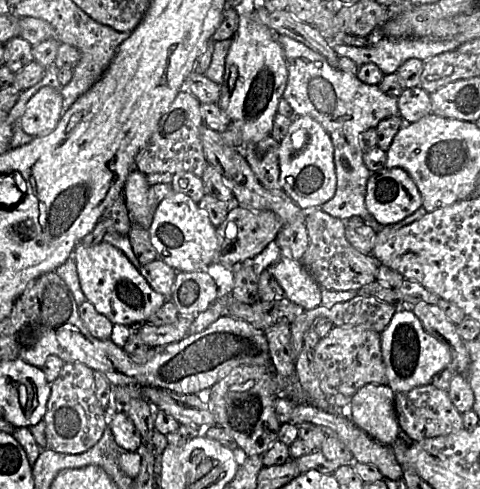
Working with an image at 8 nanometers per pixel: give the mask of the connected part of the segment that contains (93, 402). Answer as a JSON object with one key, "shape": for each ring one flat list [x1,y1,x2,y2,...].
{"shape":[[64,363,50,389,43,417,46,449,63,454,81,454,92,448,102,437,108,419,95,394,94,370,82,363]]}

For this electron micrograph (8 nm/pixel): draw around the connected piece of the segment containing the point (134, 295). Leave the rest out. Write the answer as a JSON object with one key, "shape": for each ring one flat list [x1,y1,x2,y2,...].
{"shape":[[104,241,94,246,78,244,73,250,73,259,86,299,114,325,137,327,145,323,167,300,151,288,126,255,112,244]]}

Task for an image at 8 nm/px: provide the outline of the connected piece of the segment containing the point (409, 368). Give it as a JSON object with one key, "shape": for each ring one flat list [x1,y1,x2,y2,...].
{"shape":[[399,308,380,336,387,384,394,393,430,383,437,372,451,364,451,353,447,346,423,328,411,308]]}

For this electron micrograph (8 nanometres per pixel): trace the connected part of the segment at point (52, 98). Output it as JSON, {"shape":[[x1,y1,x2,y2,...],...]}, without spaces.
{"shape":[[42,87,27,102,18,124,33,137,47,135,56,128,62,116,62,105,60,90]]}

